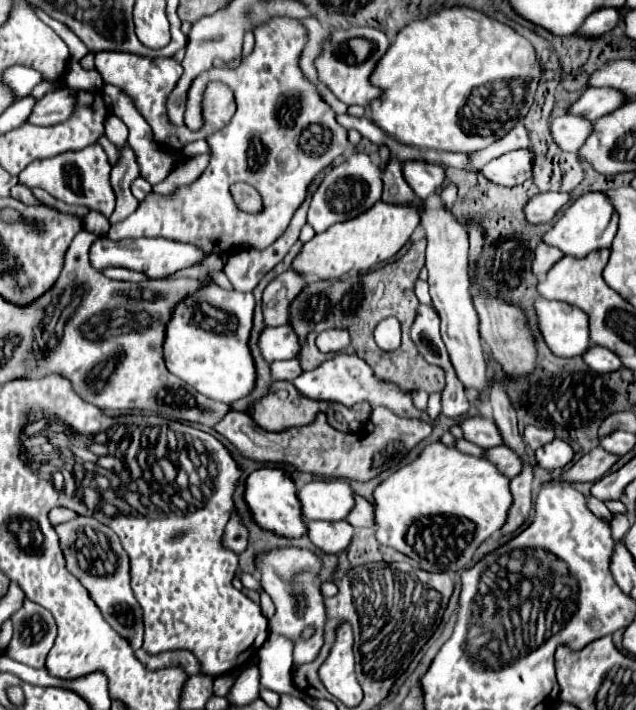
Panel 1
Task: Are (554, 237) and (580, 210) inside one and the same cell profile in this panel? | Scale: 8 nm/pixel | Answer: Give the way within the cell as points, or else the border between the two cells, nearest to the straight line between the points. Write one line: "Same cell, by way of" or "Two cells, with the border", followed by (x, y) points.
Same cell, by way of (568, 224)

